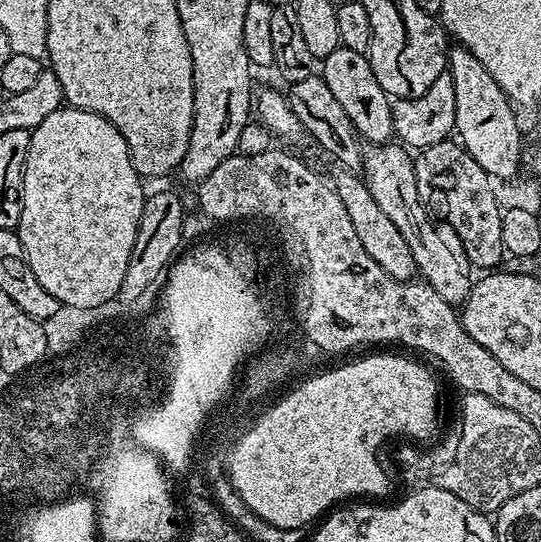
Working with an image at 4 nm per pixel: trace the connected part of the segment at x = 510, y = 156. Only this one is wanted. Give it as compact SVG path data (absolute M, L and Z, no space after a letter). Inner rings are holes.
M454 44L449 47L448 72L452 76L452 88L456 88L454 128L457 141L491 179L513 179L522 165L523 143L510 99L500 84L492 80L492 72L488 72L488 68L484 68L484 64L480 64L480 60L476 60L466 46Z

